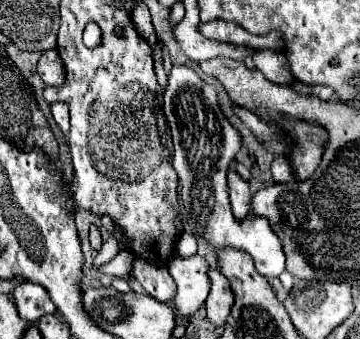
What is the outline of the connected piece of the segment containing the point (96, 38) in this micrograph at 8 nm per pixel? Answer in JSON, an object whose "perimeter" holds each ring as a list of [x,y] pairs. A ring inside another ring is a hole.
{"perimeter":[[[88,23],[86,30],[83,32],[83,42],[88,48],[94,48],[94,46],[98,46],[102,42],[102,30],[100,30],[98,24]]]}

